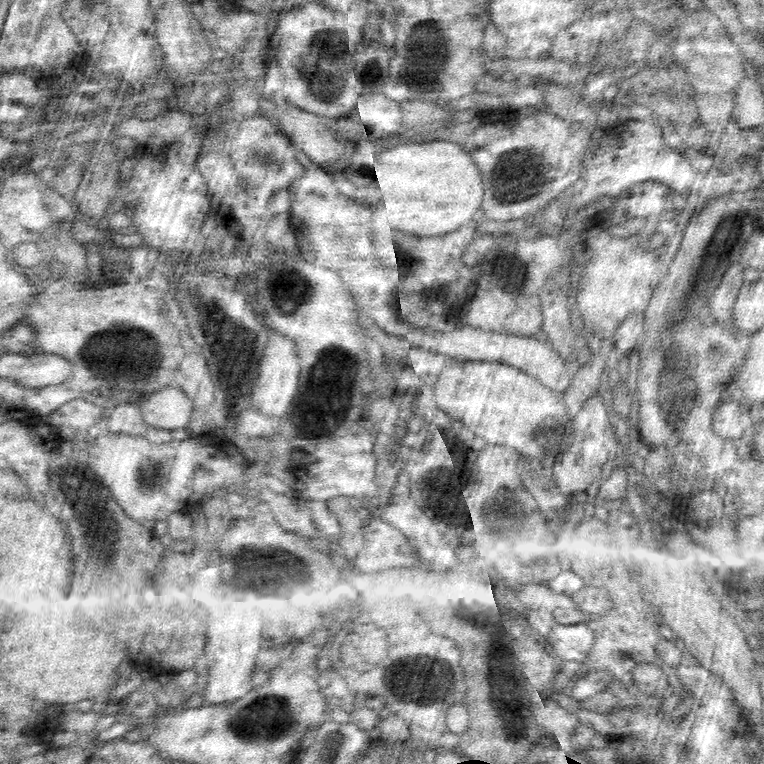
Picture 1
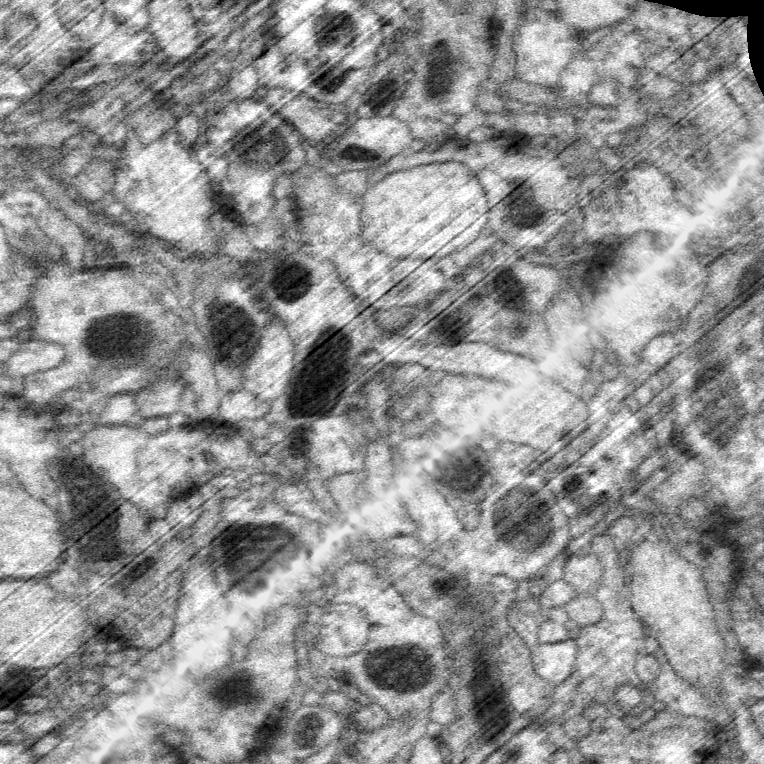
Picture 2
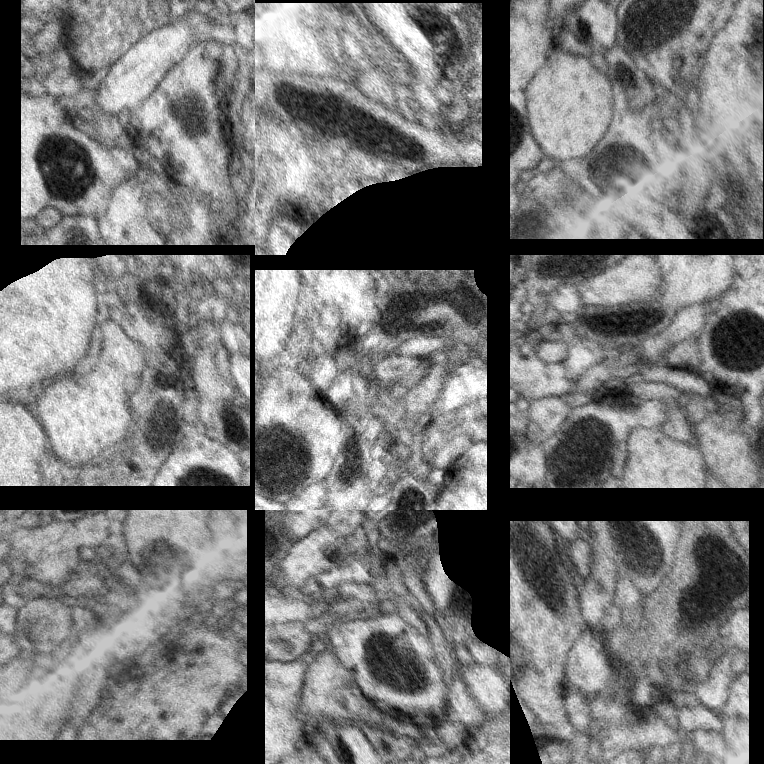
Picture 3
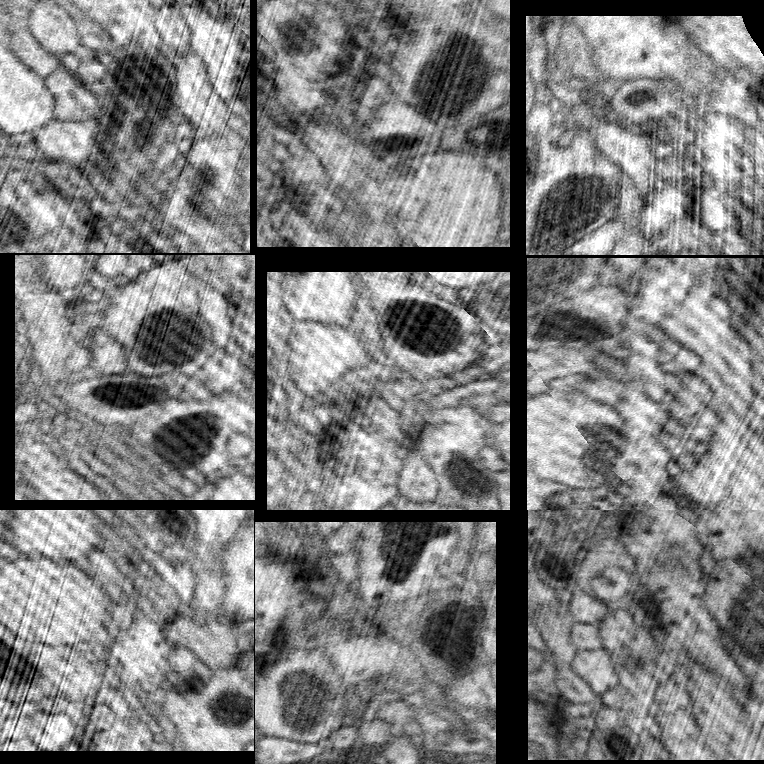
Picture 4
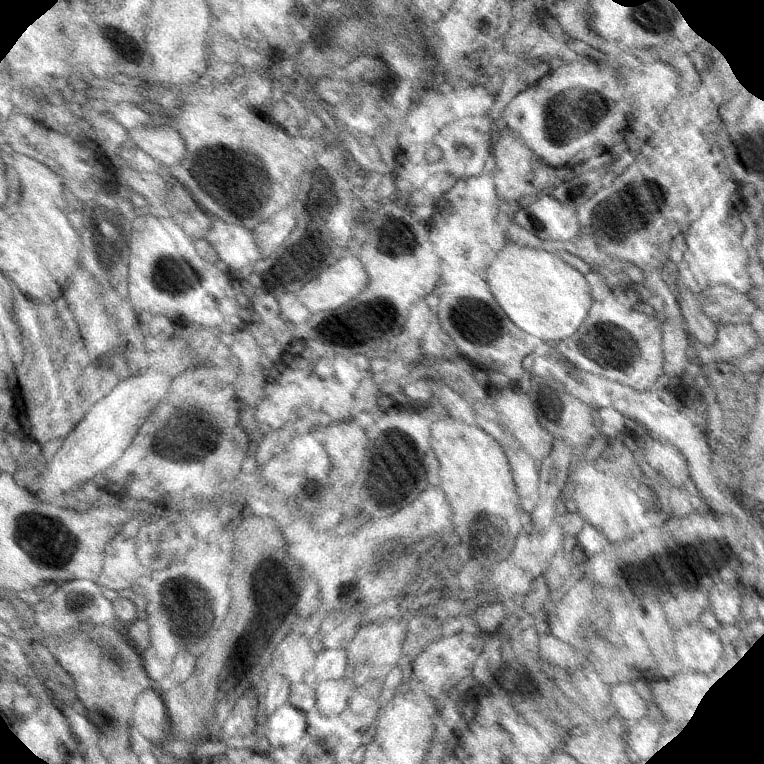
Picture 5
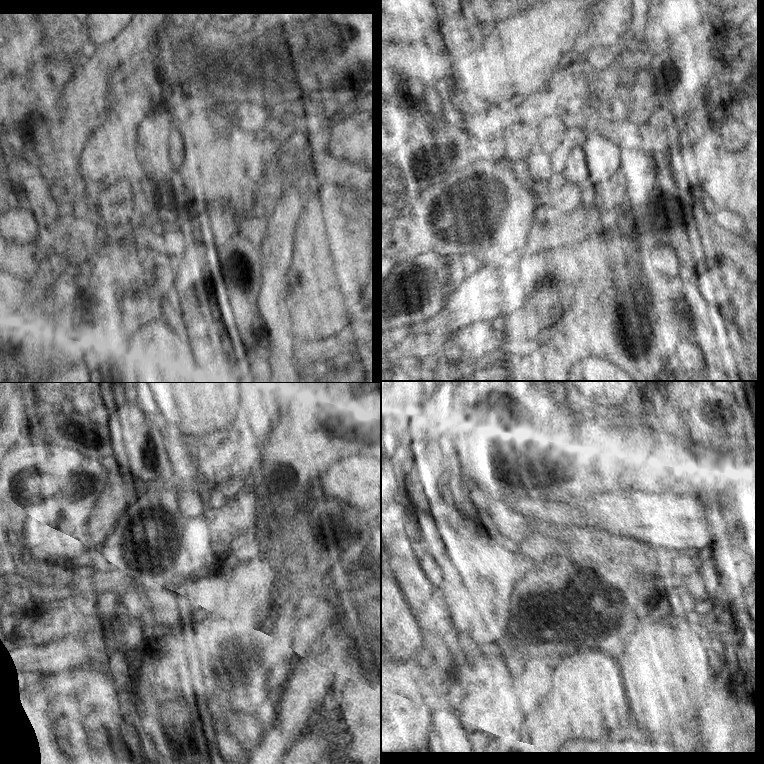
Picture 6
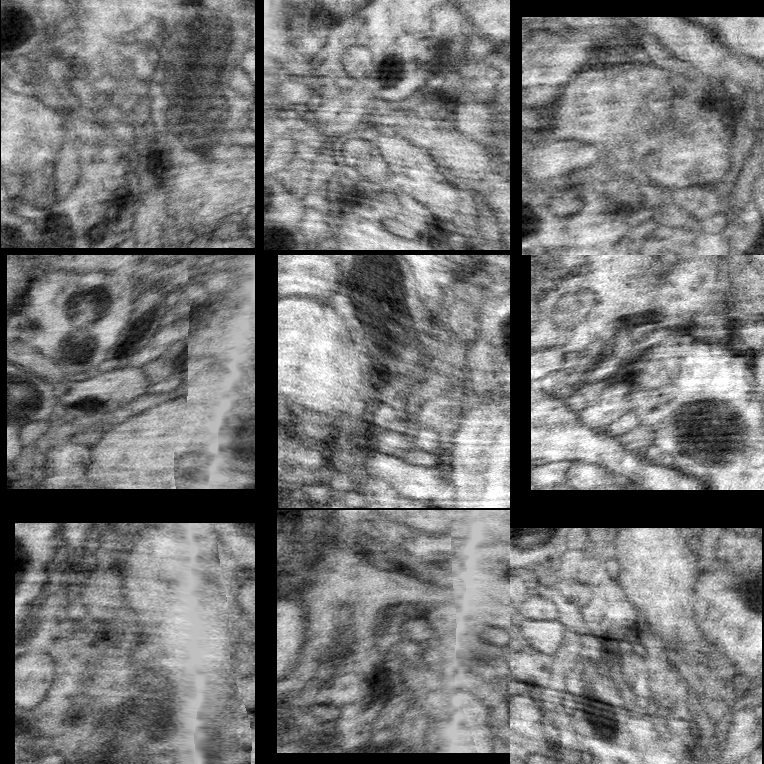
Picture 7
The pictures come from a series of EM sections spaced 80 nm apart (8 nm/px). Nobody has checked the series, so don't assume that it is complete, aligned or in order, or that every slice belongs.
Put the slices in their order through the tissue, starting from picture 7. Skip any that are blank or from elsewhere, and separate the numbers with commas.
7, 6, 2, 1, 5, 3, 4

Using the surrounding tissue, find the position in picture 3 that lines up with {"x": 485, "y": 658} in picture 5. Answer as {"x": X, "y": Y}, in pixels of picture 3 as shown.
{"x": 161, "y": 637}

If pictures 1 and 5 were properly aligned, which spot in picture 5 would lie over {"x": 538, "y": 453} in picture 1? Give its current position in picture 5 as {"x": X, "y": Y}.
{"x": 469, "y": 532}

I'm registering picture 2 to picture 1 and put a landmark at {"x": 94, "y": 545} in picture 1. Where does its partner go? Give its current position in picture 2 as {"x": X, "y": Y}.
{"x": 90, "y": 527}

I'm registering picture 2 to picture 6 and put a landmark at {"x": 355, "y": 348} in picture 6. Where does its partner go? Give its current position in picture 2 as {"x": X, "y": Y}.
{"x": 408, "y": 428}

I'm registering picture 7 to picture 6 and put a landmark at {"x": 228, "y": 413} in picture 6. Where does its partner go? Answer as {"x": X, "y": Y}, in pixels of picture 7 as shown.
{"x": 108, "y": 478}

